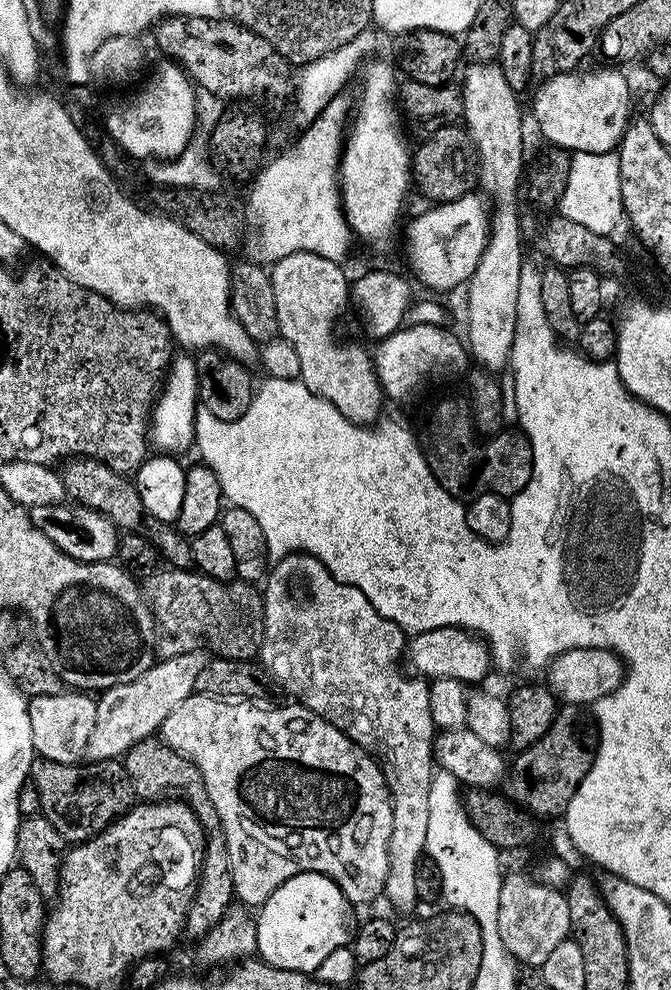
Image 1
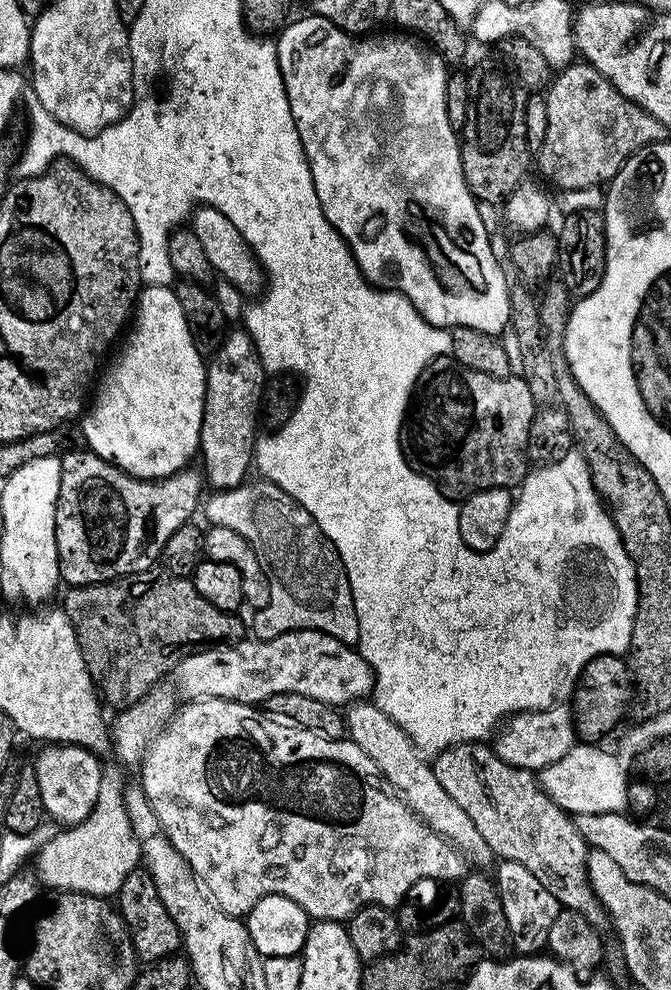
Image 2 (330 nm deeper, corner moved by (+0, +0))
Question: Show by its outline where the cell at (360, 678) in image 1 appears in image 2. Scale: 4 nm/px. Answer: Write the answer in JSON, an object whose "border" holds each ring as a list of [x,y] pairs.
{"border":[[[252,478],[236,488],[213,491],[211,495],[209,500],[207,497],[203,501],[202,516],[204,512],[209,525],[226,526],[242,534],[242,538],[250,542],[254,554],[258,554],[260,565],[268,574],[268,608],[280,608],[276,612],[276,628],[284,630],[291,626],[293,629],[322,631],[344,644],[355,645],[358,641],[358,614],[354,610],[354,598],[344,573],[344,563],[309,512],[293,496],[286,494],[286,490],[263,478]]]}

